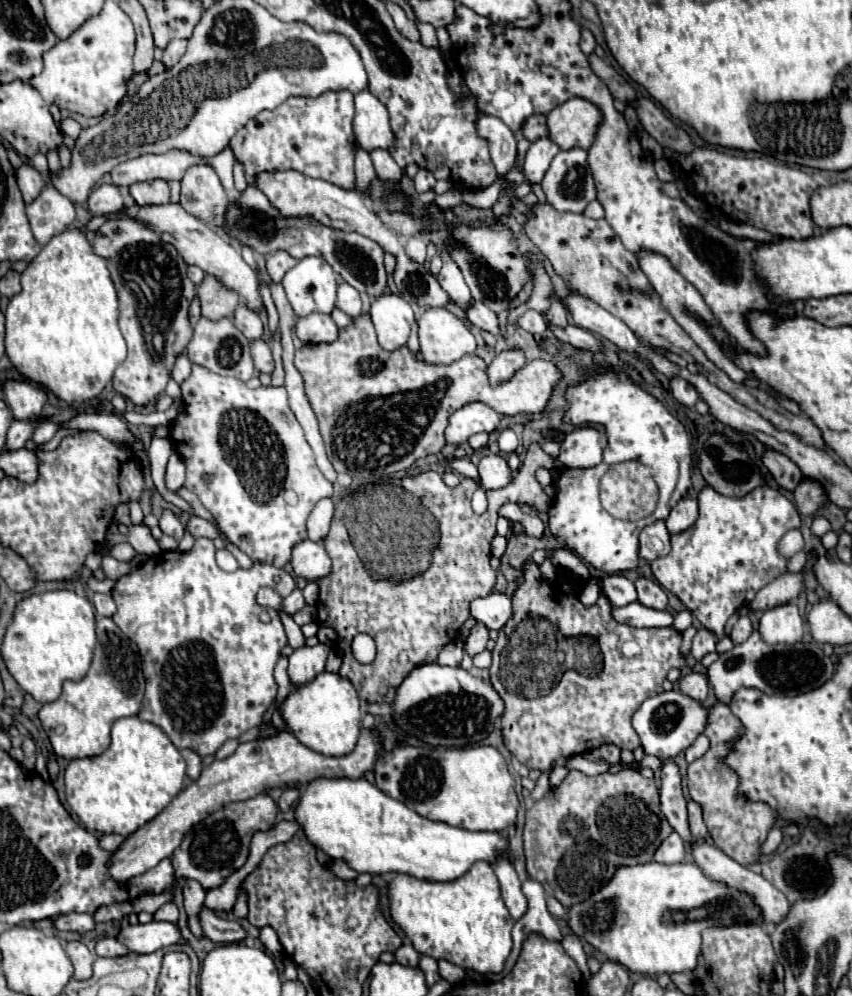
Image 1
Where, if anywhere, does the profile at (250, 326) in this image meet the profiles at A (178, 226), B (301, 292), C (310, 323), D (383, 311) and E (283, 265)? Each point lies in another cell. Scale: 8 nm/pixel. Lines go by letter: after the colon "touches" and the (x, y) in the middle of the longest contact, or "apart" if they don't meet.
A: touches (248, 307)
B: apart
C: apart
D: apart
E: apart

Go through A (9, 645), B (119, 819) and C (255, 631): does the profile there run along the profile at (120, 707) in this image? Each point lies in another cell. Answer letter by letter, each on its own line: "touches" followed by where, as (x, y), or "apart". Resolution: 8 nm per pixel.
A: touches (86, 672)
B: touches (109, 740)
C: touches (139, 656)

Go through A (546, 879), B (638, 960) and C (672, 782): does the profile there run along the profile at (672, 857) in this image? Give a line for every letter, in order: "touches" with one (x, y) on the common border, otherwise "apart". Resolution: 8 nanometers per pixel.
A: touches (660, 844)
B: touches (669, 864)
C: touches (679, 835)

